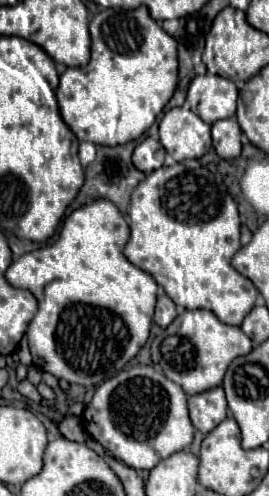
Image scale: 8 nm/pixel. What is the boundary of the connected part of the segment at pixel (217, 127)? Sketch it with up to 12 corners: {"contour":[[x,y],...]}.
{"contour":[[236,117],[211,126],[222,159],[240,155],[242,131]]}

